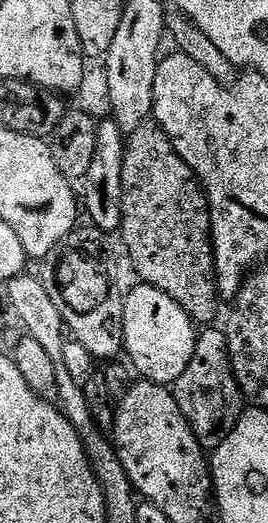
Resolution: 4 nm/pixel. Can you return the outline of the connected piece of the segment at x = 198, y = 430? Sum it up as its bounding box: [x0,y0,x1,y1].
[174,350,246,450]

